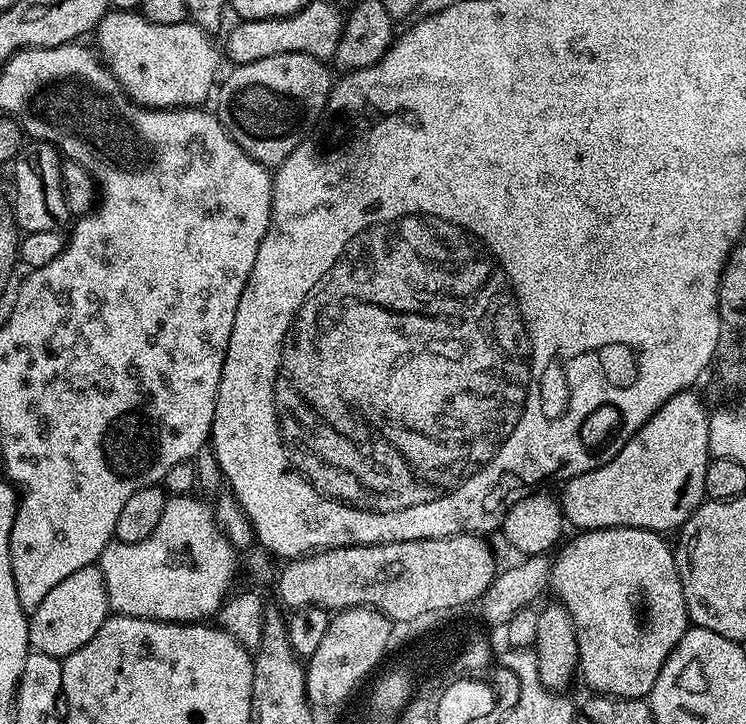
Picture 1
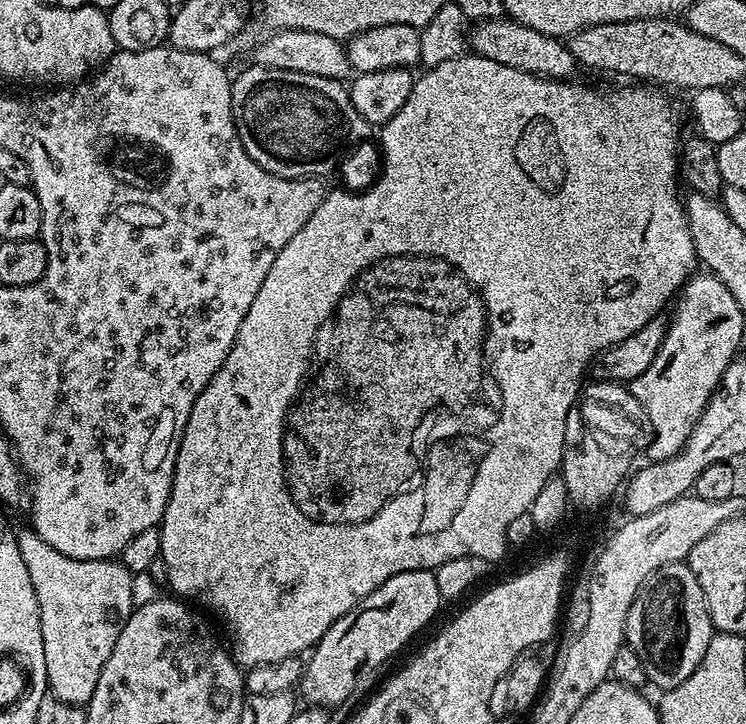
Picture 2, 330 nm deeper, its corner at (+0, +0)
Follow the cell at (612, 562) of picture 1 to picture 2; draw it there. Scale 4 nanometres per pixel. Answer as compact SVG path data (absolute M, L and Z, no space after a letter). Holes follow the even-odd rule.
M684 562L654 570L654 574L642 582L626 614L624 639L627 647L642 658L647 683L657 684L660 690L678 686L694 674L698 662L702 662L702 654L706 654L706 646L710 646L712 635L712 619L702 586L698 586L698 578L694 578Z

